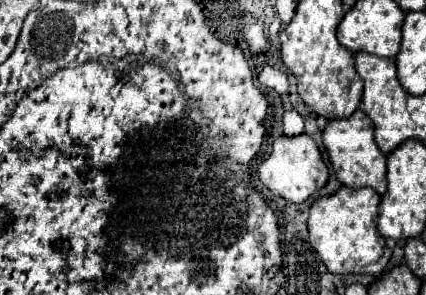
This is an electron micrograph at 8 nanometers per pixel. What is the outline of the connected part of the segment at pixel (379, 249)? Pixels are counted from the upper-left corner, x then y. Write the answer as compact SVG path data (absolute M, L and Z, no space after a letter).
M342 187L336 195L322 197L314 201L308 217L310 245L320 255L328 271L336 275L364 273L380 275L390 261L390 255L384 255L386 241L376 231L380 195L374 189L350 189Z

